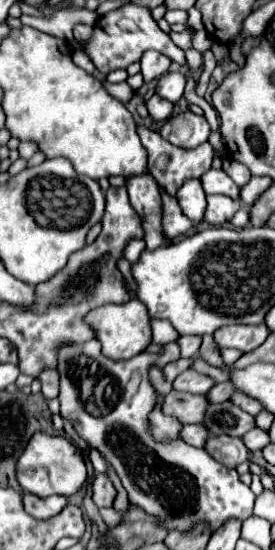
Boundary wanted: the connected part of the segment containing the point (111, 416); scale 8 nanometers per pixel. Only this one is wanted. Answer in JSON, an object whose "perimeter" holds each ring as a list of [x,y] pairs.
{"perimeter":[[[90,339],[86,343],[68,343],[58,349],[58,373],[60,373],[60,415],[62,419],[68,419],[74,427],[74,431],[86,441],[88,447],[96,449],[116,471],[116,475],[122,481],[122,487],[128,491],[128,503],[134,507],[140,507],[148,515],[160,519],[160,525],[166,531],[190,531],[196,523],[204,521],[210,525],[212,531],[222,527],[228,519],[248,519],[252,515],[254,499],[256,495],[250,491],[248,485],[240,481],[240,475],[236,469],[224,467],[216,463],[204,449],[188,447],[186,443],[178,439],[164,439],[158,441],[150,433],[148,415],[154,409],[158,401],[158,393],[152,387],[148,379],[148,369],[152,365],[164,367],[172,361],[180,359],[180,347],[176,341],[162,345],[158,353],[140,353],[124,363],[114,363],[112,359],[104,357],[100,351],[100,343],[96,339]]]}

